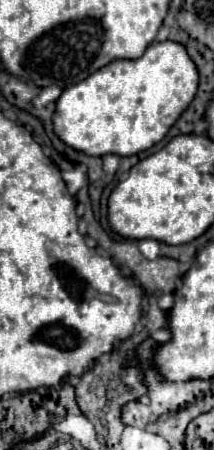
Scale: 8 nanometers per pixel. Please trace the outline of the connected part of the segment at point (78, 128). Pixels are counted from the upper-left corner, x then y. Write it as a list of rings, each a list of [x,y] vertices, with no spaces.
[[[154,42],[142,58],[114,60],[86,80],[68,86],[56,100],[54,134],[70,148],[88,156],[132,156],[158,144],[192,102],[198,72],[178,42]]]

